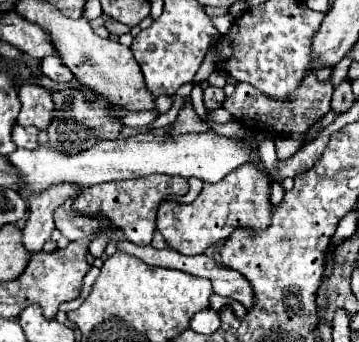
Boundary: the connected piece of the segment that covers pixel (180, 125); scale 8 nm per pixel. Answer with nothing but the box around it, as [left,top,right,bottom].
[171,104,211,134]

